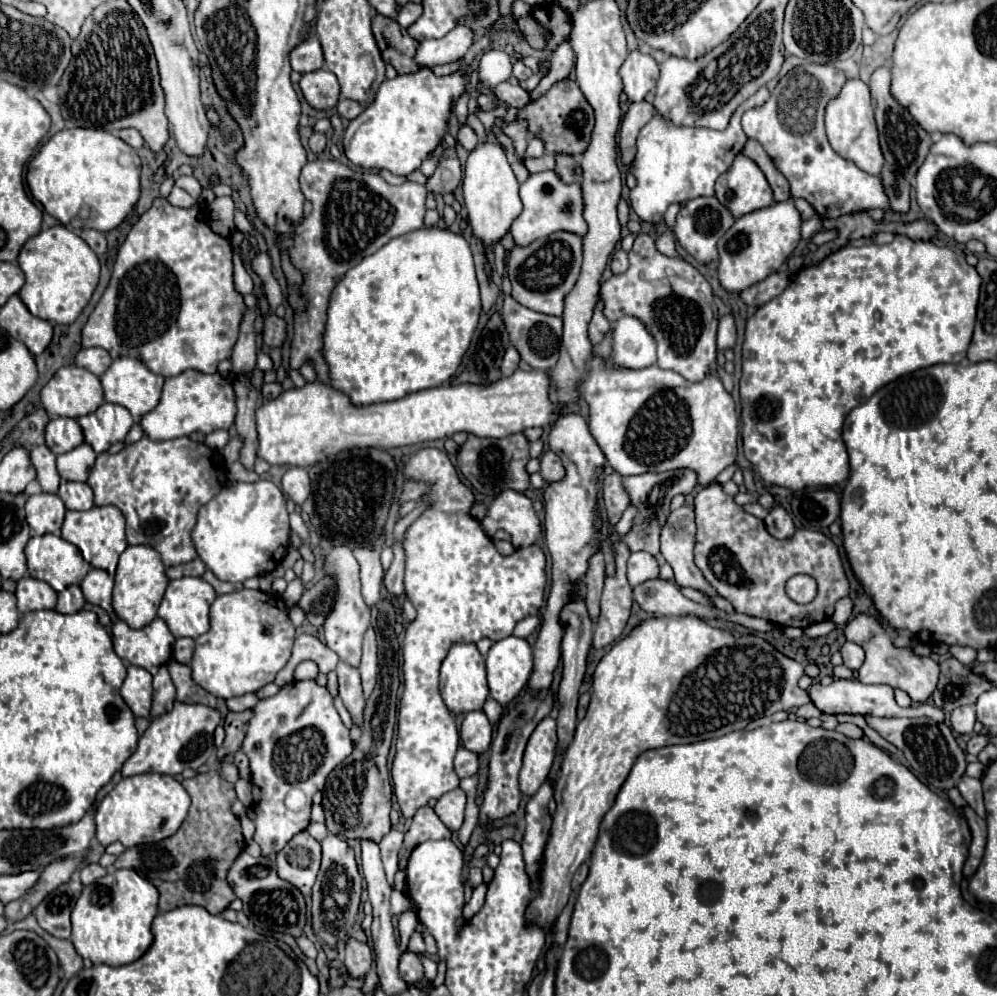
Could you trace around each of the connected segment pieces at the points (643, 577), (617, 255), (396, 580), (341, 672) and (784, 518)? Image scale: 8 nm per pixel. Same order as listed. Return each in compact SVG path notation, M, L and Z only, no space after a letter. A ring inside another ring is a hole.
M647 551L631 553L627 561L627 579L631 587L645 583L649 579L657 579L657 577L659 577L659 565Z
M619 247L613 251L613 257L611 257L611 271L613 273L625 273L629 267L629 261L627 261L627 253Z
M403 539L401 541L395 541L393 543L393 553L395 553L395 559L391 563L391 567L387 569L385 573L385 587L391 595L399 597L403 593L403 575L405 575L405 551L403 551Z
M339 661L337 665L337 677L339 677L339 695L351 713L355 723L363 723L363 709L365 709L365 697L361 691L361 679L359 679L359 669L351 667L349 663Z
M775 505L775 507L769 511L769 515L765 517L765 525L767 525L767 531L769 531L773 537L777 537L777 539L787 539L787 537L791 537L791 535L795 533L793 519L791 519L789 513L787 513L783 507L779 507L779 505Z

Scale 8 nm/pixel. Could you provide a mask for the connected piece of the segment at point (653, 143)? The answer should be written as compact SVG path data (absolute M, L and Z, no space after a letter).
M761 87L753 97L743 101L737 111L731 115L727 129L713 131L705 127L677 127L667 117L655 115L637 137L637 157L635 157L635 177L637 185L629 193L631 209L639 215L641 221L659 225L671 203L685 205L689 199L701 195L715 195L713 185L717 177L731 167L735 155L741 153L747 135L741 129L741 115L747 109L763 105L769 97L767 87Z

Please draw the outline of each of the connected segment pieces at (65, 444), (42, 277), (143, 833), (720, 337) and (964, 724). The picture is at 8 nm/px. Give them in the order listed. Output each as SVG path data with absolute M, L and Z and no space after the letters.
M53 417L47 423L45 439L47 439L47 447L55 455L67 453L85 441L77 419L65 419L65 417Z
M63 225L49 227L31 237L19 253L19 267L25 273L25 285L19 291L19 297L35 317L51 323L73 323L99 283L97 255L79 235Z
M145 773L121 779L113 791L105 795L101 801L95 823L97 823L97 841L107 847L109 843L123 843L125 847L135 847L141 843L157 843L161 839L171 837L187 817L189 795L179 781L169 775Z
M725 315L719 319L719 333L717 333L717 349L725 351L735 345L737 333L735 333L735 321L731 315Z
M965 705L965 707L959 707L951 713L951 727L953 731L965 735L965 733L971 733L973 731L973 725L975 725L975 709Z

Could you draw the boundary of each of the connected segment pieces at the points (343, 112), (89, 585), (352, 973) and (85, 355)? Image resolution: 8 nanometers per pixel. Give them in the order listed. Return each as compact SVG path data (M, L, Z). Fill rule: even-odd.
M339 99L337 111L339 111L339 115L343 119L355 119L363 111L363 105L361 103L355 103L353 99Z
M91 569L85 579L81 581L83 595L89 603L103 607L109 615L113 615L111 607L111 591L113 591L113 577L103 569Z
M345 939L345 947L343 947L343 963L347 967L349 977L365 977L367 971L371 969L373 963L373 953L371 947L367 943L355 941L355 939Z
M91 347L91 349L81 349L75 357L75 365L77 367L85 367L95 375L103 375L103 371L107 371L107 367L111 365L111 357L105 349L101 347Z

